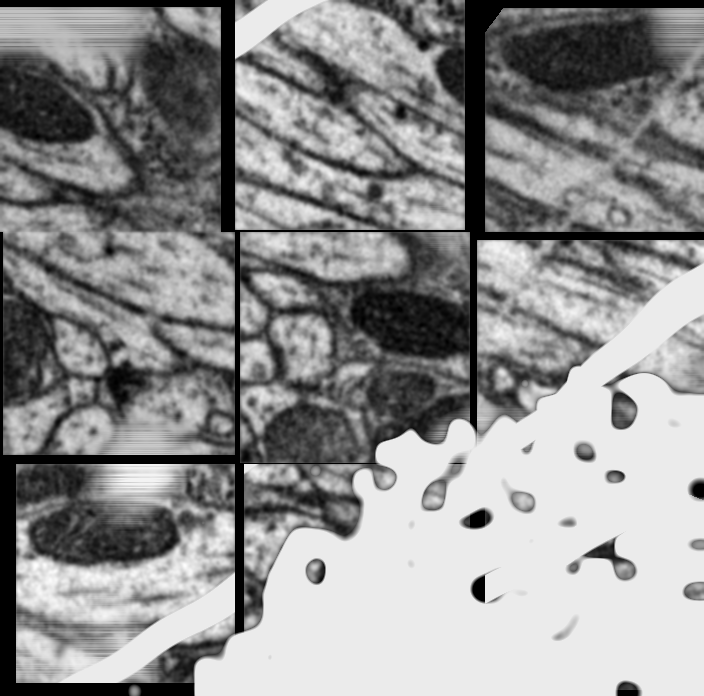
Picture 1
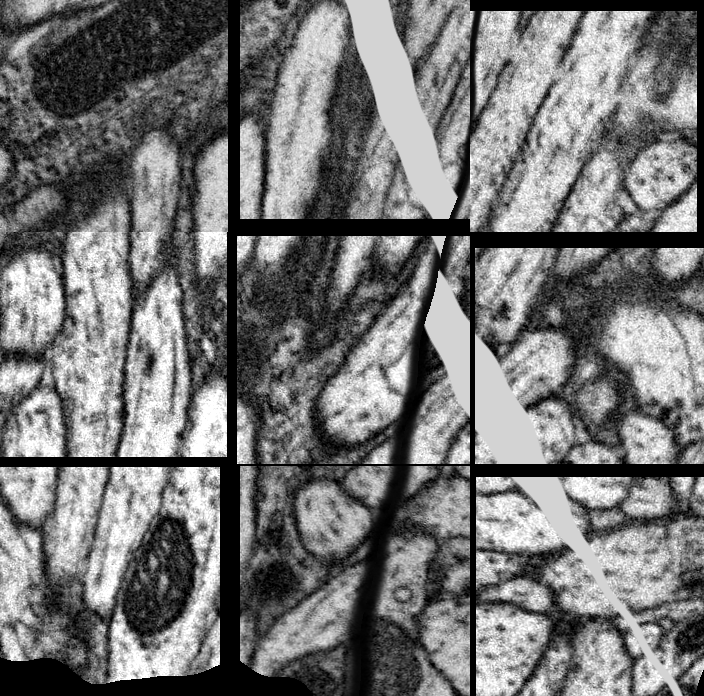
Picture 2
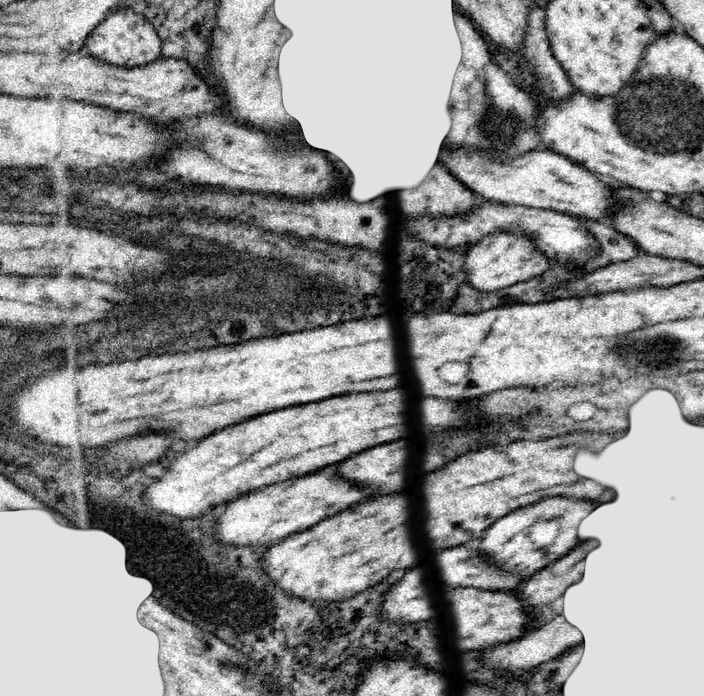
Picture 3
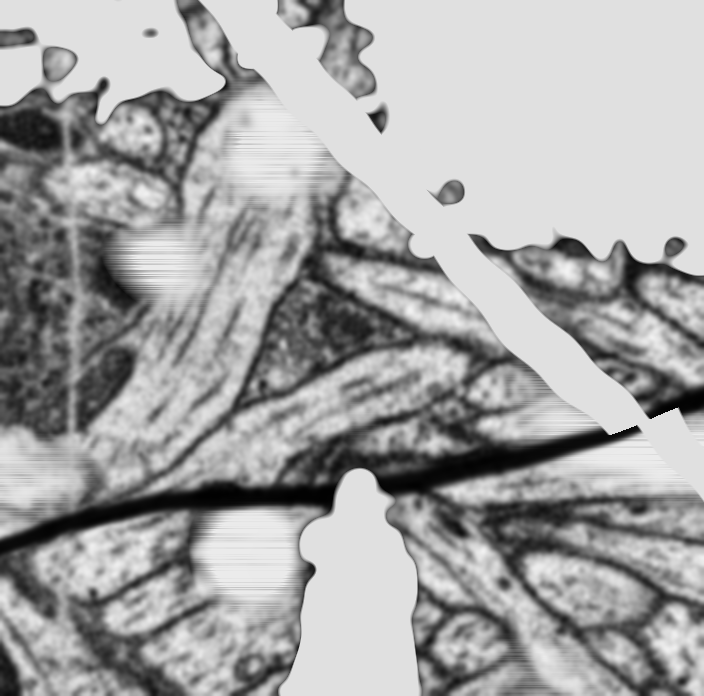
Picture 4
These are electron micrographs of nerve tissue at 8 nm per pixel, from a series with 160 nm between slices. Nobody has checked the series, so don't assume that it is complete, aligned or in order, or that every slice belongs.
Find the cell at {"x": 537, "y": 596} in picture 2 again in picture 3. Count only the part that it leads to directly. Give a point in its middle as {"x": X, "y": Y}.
{"x": 556, "y": 84}

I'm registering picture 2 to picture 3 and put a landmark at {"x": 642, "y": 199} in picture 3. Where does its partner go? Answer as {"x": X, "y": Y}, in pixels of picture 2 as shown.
{"x": 341, "y": 631}

